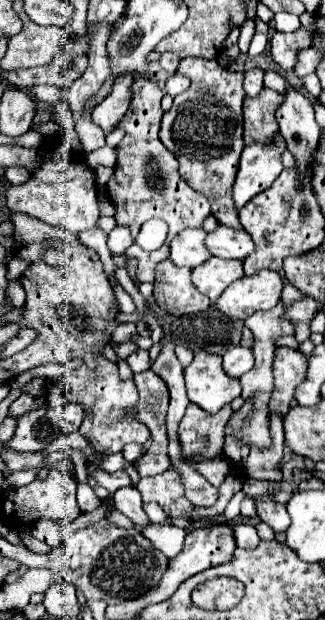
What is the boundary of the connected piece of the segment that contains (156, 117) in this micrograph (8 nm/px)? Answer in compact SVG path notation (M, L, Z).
M136 76L132 84L132 102L124 118L120 120L118 128L124 130L122 142L116 146L118 152L118 162L112 178L106 184L106 194L110 202L116 208L116 222L122 226L128 226L132 232L132 238L138 236L140 226L150 220L150 218L162 218L168 222L168 238L164 246L160 246L154 252L142 250L138 244L130 246L126 250L126 258L136 258L138 268L136 268L136 280L138 282L152 282L154 280L154 268L160 260L168 258L168 242L182 232L184 228L200 228L204 218L210 214L210 204L208 200L192 190L178 174L178 158L166 150L166 146L158 138L160 130L160 120L162 120L162 110L160 110L160 100L162 100L162 90L158 84L144 76Z

